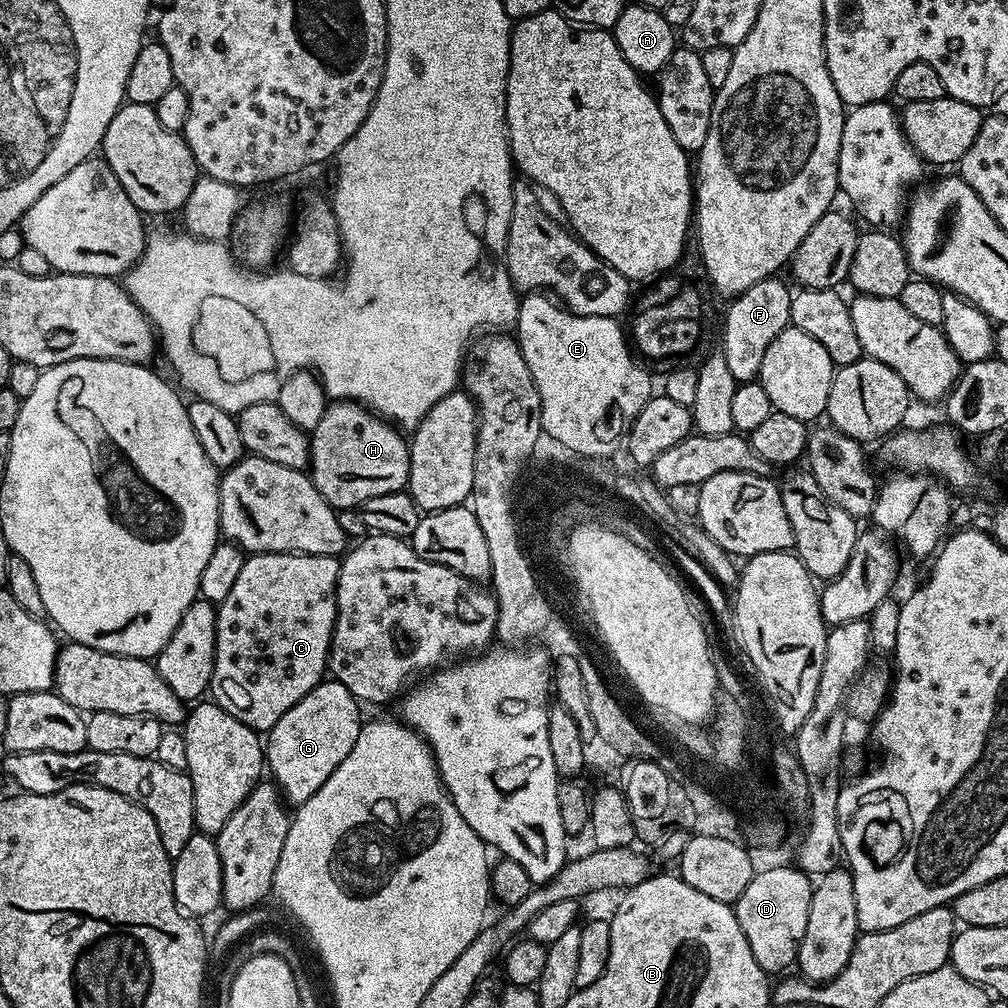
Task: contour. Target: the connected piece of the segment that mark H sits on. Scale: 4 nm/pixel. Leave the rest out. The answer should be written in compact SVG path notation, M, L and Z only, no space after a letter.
M341 400L339 402L329 403L327 410L322 414L322 422L318 422L318 426L310 434L310 475L314 486L318 490L318 494L322 494L322 498L326 498L326 502L331 508L337 510L343 509L359 509L361 504L366 503L370 498L378 498L378 494L390 494L391 492L405 491L408 483L408 450L409 441L399 436L401 433L383 416L376 415L371 408L355 403L351 400Z

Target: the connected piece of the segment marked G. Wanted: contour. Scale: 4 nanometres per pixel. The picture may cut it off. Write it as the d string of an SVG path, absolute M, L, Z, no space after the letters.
M325 678L318 686L314 686L314 690L310 690L310 694L306 694L306 698L290 706L290 710L286 710L286 714L282 714L282 718L278 718L272 728L267 729L266 768L270 776L272 772L271 779L289 805L305 804L324 785L326 778L330 778L330 774L338 770L342 758L346 758L346 754L354 750L354 742L358 742L358 734L362 727L359 707L361 708L361 705L356 697L350 690L346 690L346 686L342 686L342 682L334 678Z

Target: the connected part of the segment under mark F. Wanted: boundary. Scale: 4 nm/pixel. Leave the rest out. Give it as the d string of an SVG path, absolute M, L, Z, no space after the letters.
M769 278L758 282L754 286L741 293L740 296L731 297L728 313L724 316L724 345L722 351L726 358L726 366L730 366L730 374L738 382L752 382L760 375L762 358L766 355L766 346L782 334L782 330L790 324L790 302L792 301L793 289L787 288L779 278Z

